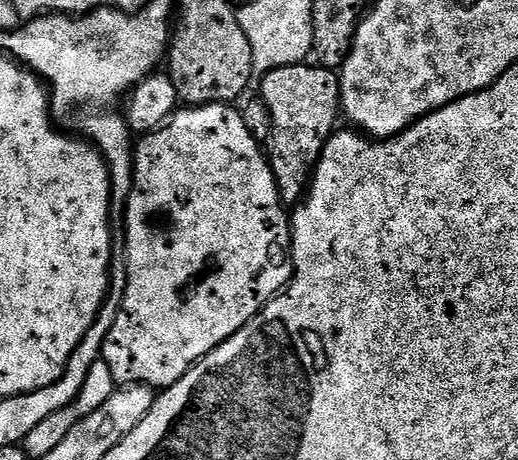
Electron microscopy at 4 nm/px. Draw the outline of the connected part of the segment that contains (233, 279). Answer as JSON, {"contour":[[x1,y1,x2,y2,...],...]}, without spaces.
{"contour":[[200,104,186,106,174,113,172,119,156,132,143,135,134,150,134,185,126,212,126,293,122,296,122,309,110,324,110,333,101,341,101,359,109,364,114,383,118,386,144,384,155,390,165,390,181,380,189,368,194,367,213,348,219,348,228,338,236,335,252,317,257,316,265,304,270,303,290,283,294,276,294,262,290,254,290,221,287,205,278,193,278,181,270,166,263,145,248,130,241,111,228,104]]}

